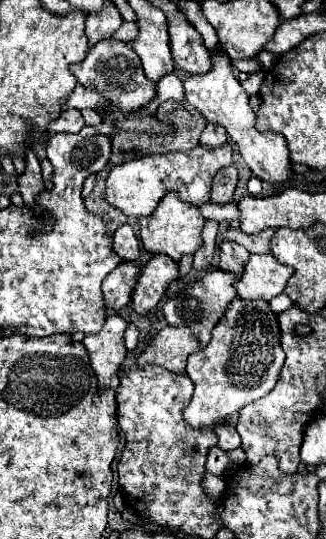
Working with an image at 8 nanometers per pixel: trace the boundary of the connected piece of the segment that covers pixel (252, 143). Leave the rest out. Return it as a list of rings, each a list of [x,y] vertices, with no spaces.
[[[219,45],[217,49],[209,49],[211,55],[211,71],[203,75],[191,75],[183,79],[183,89],[185,89],[185,101],[197,109],[207,121],[217,123],[225,127],[227,135],[237,143],[243,159],[251,167],[251,171],[269,183],[279,183],[289,177],[291,161],[287,153],[287,143],[279,133],[261,133],[255,127],[255,113],[249,107],[249,97],[243,91],[241,83],[233,75],[233,65],[225,49]]]

